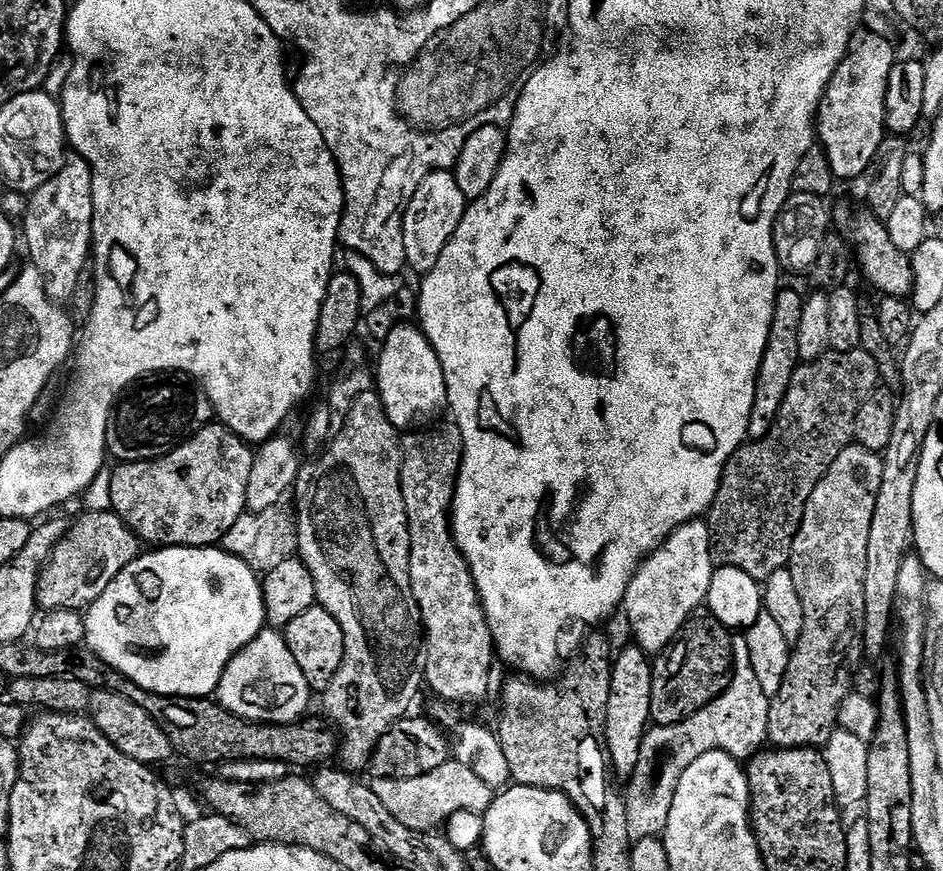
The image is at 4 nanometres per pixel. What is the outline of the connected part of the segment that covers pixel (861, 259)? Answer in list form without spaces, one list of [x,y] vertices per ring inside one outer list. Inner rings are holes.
[[[840,202],[830,212],[830,220],[833,227],[840,232],[841,239],[852,249],[852,254],[865,280],[877,291],[879,295],[892,296],[905,299],[911,295],[913,286],[913,272],[911,259],[894,246],[890,239],[887,225],[875,222],[873,219],[858,220],[846,202]]]

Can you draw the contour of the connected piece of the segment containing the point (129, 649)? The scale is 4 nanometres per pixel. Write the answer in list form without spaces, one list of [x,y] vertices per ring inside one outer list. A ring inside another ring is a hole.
[[[220,546],[210,548],[160,548],[159,550],[145,551],[134,562],[130,562],[126,566],[126,570],[122,570],[118,574],[118,578],[114,578],[114,582],[110,582],[110,586],[106,586],[106,590],[93,602],[92,607],[87,609],[84,616],[84,635],[87,647],[91,648],[100,659],[105,660],[114,670],[118,670],[123,676],[130,678],[138,686],[146,689],[147,692],[153,692],[159,696],[211,697],[220,685],[222,674],[232,660],[232,656],[241,652],[259,632],[264,631],[265,627],[264,590],[261,577],[252,572],[246,562],[240,561],[238,557],[231,556]]]

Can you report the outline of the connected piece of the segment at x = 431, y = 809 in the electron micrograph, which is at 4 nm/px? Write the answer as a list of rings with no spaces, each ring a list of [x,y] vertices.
[[[449,760],[430,774],[422,775],[421,778],[414,779],[378,779],[371,781],[370,787],[374,795],[386,807],[395,821],[402,823],[407,829],[414,829],[416,832],[433,831],[436,826],[445,825],[447,820],[456,813],[478,813],[483,815],[488,811],[489,806],[495,799],[495,791],[486,786],[484,782],[472,770],[467,770],[466,766],[455,760]]]

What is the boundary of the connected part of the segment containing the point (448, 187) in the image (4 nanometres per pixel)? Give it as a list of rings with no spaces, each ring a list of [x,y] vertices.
[[[451,171],[432,172],[421,182],[404,210],[402,221],[409,269],[413,268],[419,274],[427,274],[434,270],[434,266],[438,266],[438,258],[442,250],[446,250],[446,242],[450,242],[454,230],[458,230],[462,222],[465,207],[464,195],[462,190],[458,190],[456,177]]]

